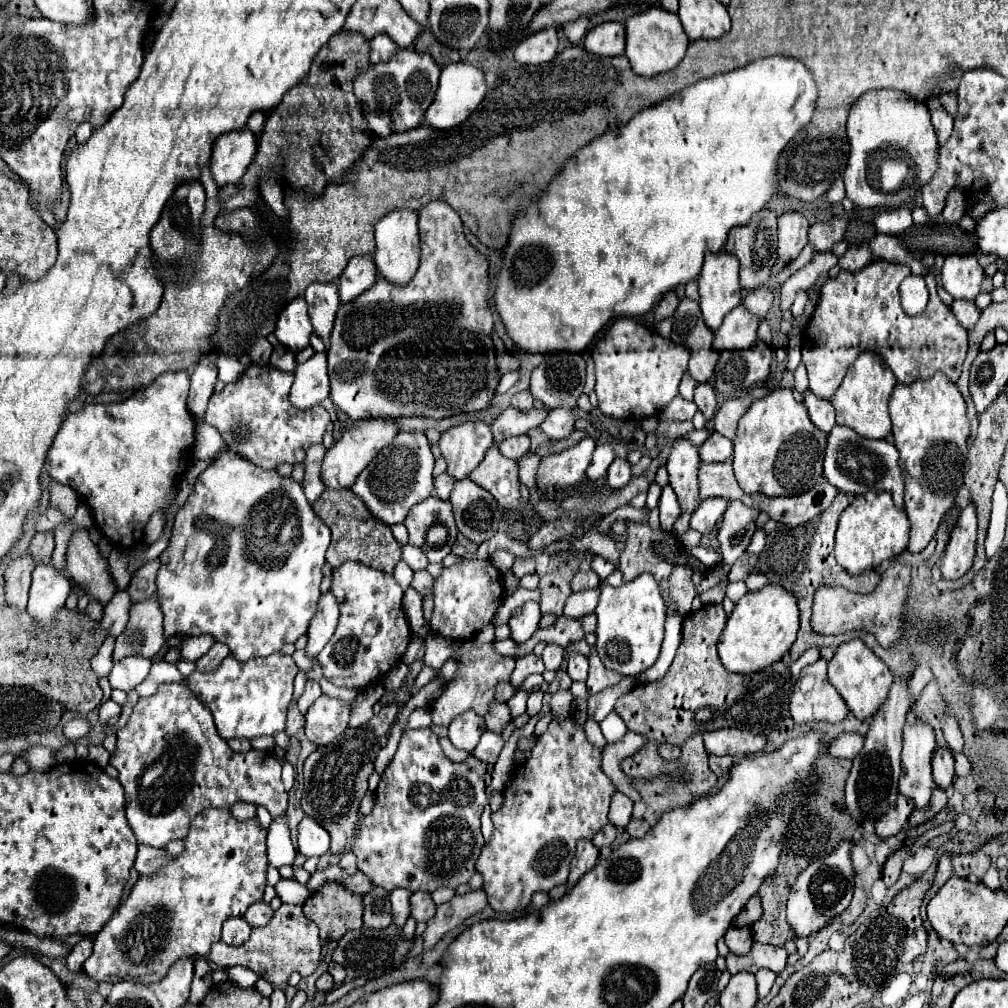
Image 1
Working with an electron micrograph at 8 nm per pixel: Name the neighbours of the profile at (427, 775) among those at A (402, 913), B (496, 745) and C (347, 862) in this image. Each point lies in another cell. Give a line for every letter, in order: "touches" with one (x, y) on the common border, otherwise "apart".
A: touches (399, 887)
B: touches (479, 759)
C: touches (353, 852)

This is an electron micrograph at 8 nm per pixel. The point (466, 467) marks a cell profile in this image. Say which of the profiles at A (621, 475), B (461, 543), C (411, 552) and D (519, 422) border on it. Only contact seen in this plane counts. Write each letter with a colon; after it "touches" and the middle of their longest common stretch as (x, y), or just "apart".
A: apart
B: apart
C: apart
D: touches (491, 434)

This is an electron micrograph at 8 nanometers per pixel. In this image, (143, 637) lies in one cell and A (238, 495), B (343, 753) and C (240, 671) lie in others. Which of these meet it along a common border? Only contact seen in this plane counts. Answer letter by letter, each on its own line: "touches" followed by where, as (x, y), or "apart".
A: touches (162, 615)
B: apart
C: apart

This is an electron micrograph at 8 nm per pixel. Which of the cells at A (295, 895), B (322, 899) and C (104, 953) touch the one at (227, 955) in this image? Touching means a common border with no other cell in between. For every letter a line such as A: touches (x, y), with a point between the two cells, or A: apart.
A: touches (292, 903)
B: touches (314, 922)
C: touches (210, 948)

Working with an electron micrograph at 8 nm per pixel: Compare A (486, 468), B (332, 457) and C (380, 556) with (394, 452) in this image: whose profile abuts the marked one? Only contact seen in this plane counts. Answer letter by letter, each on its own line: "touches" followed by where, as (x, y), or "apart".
A: apart
B: touches (371, 460)
C: touches (369, 510)

